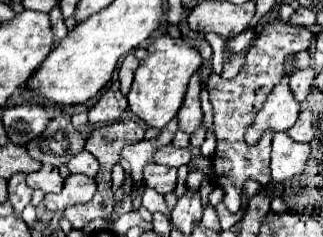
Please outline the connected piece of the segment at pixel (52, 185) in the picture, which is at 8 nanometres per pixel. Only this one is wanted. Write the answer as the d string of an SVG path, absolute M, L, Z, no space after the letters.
M44 164L38 172L28 174L26 182L30 188L38 188L42 192L60 192L60 188L64 184L60 172L50 164Z

